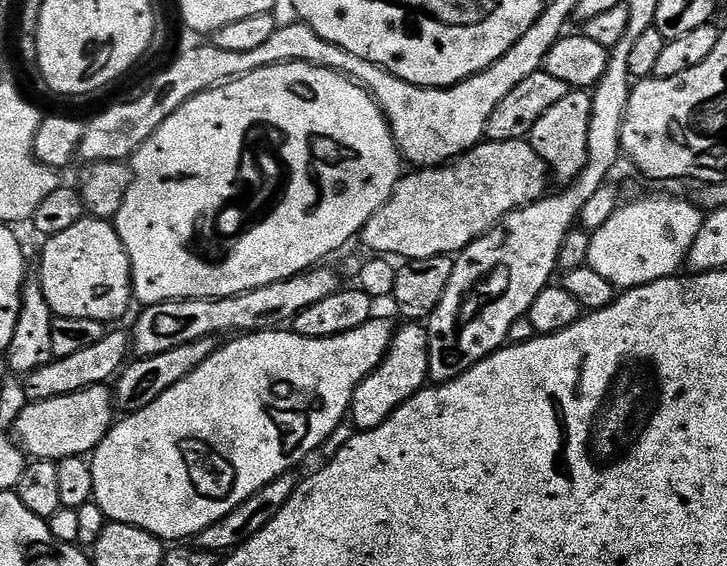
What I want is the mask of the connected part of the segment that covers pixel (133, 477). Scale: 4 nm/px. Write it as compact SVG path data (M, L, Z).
M373 318L367 320L362 326L358 326L358 330L350 330L346 334L334 338L302 338L291 330L265 330L240 334L232 338L236 340L230 341L229 344L221 343L215 354L206 358L206 362L202 362L202 366L198 366L198 370L186 374L186 378L182 378L182 382L170 386L170 390L166 390L166 394L162 394L162 398L154 398L154 402L150 402L150 406L137 412L127 413L120 418L124 420L117 419L113 423L106 438L90 456L94 474L93 501L108 515L109 521L141 528L165 542L184 542L187 541L184 540L187 536L188 539L195 538L199 532L206 530L206 526L226 518L226 514L230 514L234 510L234 506L242 506L242 502L246 502L246 498L258 494L258 490L262 490L262 486L274 482L274 478L299 469L299 464L311 452L318 451L335 434L336 427L349 415L356 387L384 361L384 355L387 354L388 347L392 345L393 335L394 324L388 320Z

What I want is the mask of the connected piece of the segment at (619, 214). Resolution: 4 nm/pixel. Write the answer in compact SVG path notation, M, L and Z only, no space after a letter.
M648 196L645 200L625 203L617 208L606 226L591 233L587 267L598 270L598 274L602 274L602 278L606 278L606 282L610 282L618 290L641 288L650 282L677 275L685 267L694 240L706 219L705 213L691 199L688 200L675 200L672 196Z

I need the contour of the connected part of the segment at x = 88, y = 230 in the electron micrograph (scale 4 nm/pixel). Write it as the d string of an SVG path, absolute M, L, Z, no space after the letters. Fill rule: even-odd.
M85 218L78 222L78 226L70 226L70 230L62 230L62 234L47 237L43 243L44 253L40 256L38 279L53 317L94 318L111 322L127 314L128 303L134 300L132 267L122 246L122 238L109 221Z

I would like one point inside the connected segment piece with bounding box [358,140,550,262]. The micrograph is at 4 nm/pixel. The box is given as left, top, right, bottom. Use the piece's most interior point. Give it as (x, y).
(441, 211)

